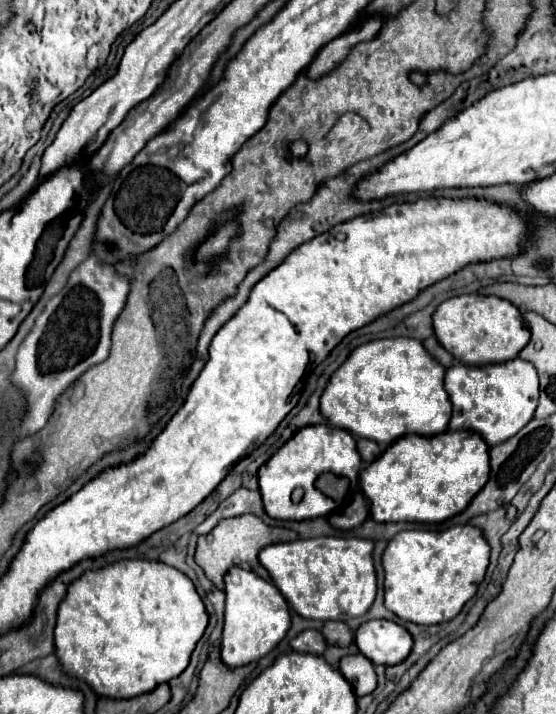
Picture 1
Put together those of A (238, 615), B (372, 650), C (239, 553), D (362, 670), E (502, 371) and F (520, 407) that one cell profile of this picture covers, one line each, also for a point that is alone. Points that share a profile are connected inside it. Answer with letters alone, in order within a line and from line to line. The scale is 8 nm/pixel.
A
B
C
D
E F

